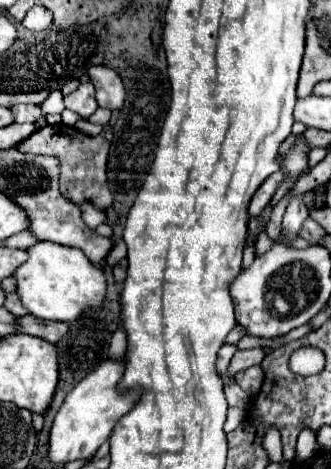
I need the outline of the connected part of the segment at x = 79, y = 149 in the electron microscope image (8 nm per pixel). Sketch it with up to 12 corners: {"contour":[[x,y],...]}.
{"contour":[[56,124],[20,152],[54,156],[60,192],[74,204],[110,208],[104,136]]}

